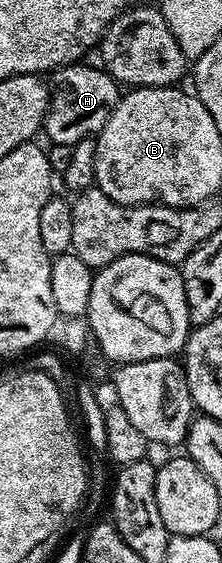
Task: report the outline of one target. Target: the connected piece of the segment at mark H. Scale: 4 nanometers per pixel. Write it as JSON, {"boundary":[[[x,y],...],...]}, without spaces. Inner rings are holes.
{"boundary":[[[85,64],[62,65],[52,70],[51,100],[43,126],[44,136],[49,136],[52,144],[75,146],[88,137],[96,138],[123,96],[118,81],[104,68]]]}

